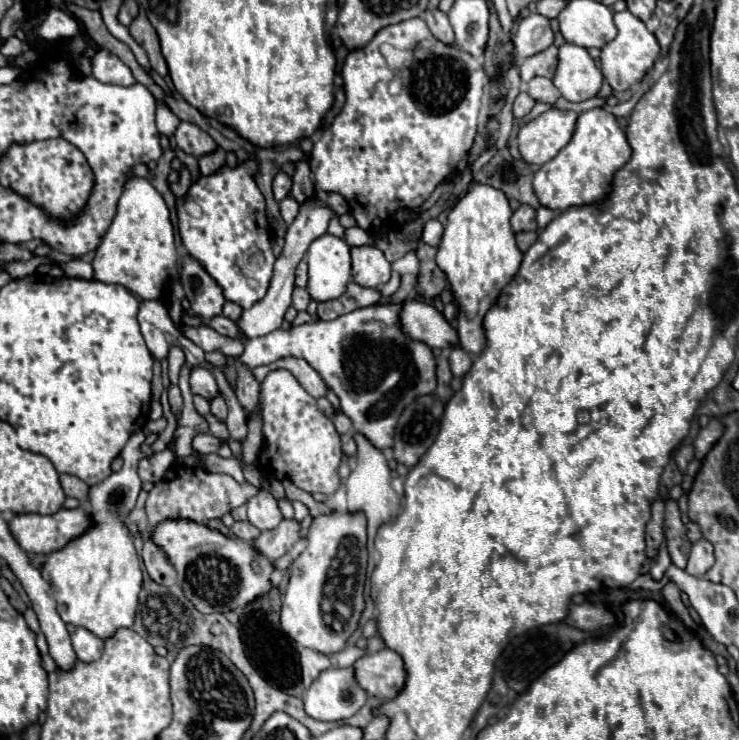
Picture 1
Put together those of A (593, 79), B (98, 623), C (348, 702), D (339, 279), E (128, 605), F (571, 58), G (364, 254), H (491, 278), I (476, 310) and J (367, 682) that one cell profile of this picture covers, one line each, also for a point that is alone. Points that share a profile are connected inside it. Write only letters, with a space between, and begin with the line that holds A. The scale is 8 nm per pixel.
A F
B E
C
D
G
H I
J

